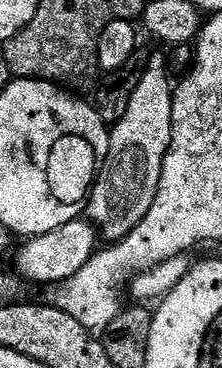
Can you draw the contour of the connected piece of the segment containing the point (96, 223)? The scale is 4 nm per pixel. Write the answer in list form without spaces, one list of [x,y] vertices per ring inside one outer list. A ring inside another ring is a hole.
[[[151,55],[147,59],[132,102],[128,102],[128,110],[124,110],[124,118],[110,128],[110,144],[104,149],[104,159],[90,187],[84,216],[106,242],[120,241],[136,230],[156,198],[162,163],[172,142],[174,93],[166,64],[168,68],[167,57],[165,60],[162,56]]]

